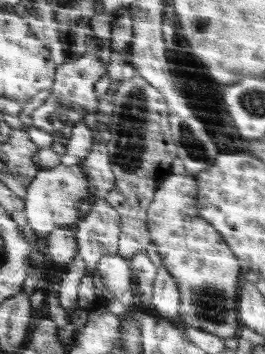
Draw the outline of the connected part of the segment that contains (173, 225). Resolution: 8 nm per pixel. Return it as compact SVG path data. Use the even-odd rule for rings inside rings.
M169 174L154 193L147 210L151 245L155 245L162 265L175 278L180 293L178 322L187 323L222 338L236 338L237 277L239 259L216 227L200 215L196 206L199 187L191 174Z

